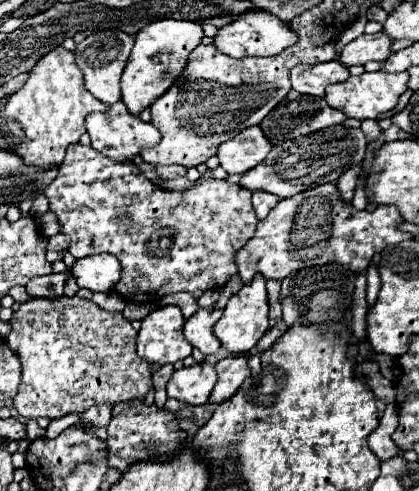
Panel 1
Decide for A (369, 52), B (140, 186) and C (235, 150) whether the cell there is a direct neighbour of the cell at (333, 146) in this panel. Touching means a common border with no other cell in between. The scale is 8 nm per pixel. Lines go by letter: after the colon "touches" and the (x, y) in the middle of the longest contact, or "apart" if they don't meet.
A: apart
B: touches (245, 187)
C: touches (258, 163)

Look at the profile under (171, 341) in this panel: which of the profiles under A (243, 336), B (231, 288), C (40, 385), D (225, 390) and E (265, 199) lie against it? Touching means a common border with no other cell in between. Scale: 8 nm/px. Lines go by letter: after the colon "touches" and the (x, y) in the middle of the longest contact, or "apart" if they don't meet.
A: apart
B: apart
C: touches (137, 352)
D: apart
E: apart

